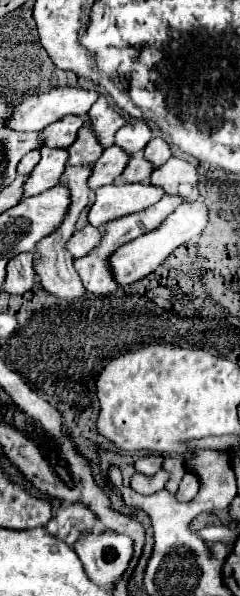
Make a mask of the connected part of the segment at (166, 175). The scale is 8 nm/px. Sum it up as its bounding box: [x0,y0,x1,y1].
[151,157,199,203]

